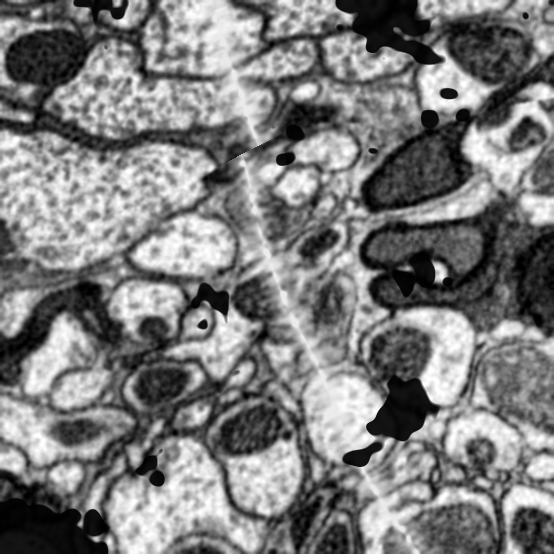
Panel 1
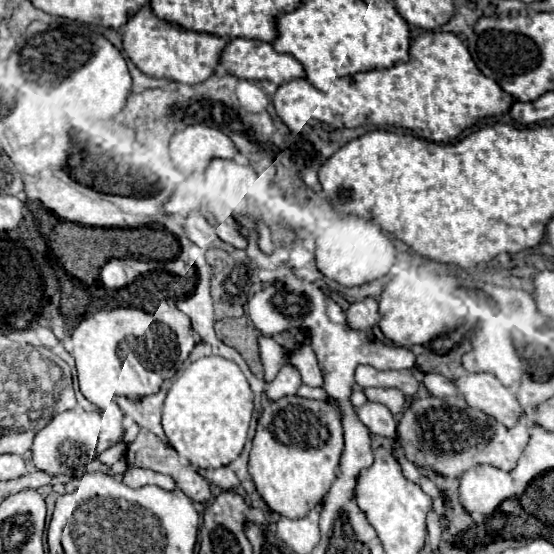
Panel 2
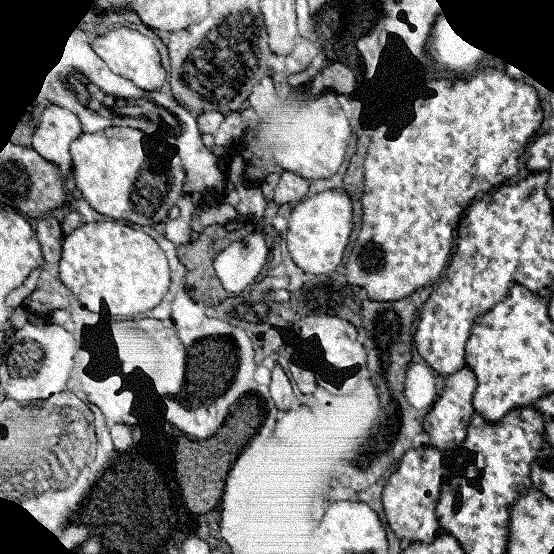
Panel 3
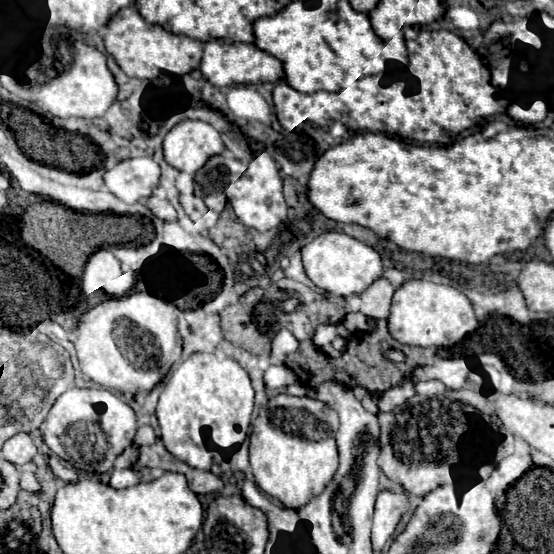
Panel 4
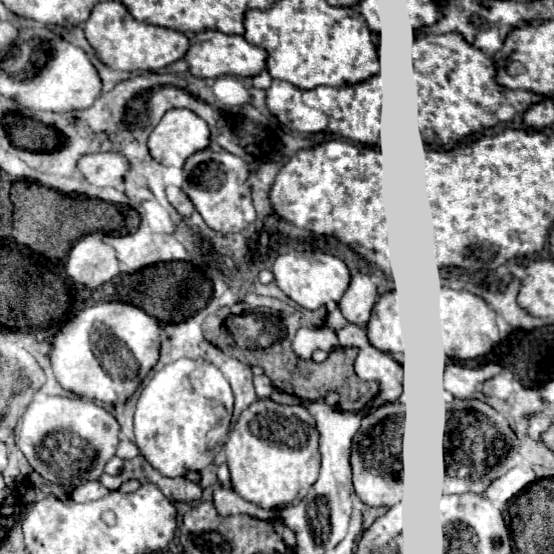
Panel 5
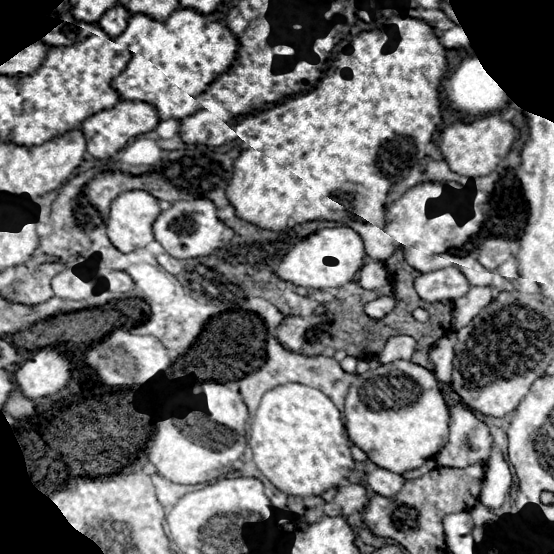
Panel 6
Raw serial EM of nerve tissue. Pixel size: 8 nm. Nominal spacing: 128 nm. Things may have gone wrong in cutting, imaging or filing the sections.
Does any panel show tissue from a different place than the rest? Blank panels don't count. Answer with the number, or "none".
none

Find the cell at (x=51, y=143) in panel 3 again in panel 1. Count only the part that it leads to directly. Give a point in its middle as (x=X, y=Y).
(x=179, y=490)

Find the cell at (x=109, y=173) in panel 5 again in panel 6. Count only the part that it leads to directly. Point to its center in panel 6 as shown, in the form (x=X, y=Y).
(x=73, y=284)

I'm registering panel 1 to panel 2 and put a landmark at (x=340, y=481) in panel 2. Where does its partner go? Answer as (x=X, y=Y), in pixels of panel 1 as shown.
(x=213, y=481)

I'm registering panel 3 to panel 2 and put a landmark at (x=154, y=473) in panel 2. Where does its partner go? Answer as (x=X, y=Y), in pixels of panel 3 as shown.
(x=34, y=282)

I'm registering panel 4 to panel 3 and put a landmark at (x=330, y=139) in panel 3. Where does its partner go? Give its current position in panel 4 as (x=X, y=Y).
(x=431, y=299)

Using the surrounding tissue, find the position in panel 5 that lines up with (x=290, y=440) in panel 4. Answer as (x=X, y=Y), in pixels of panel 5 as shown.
(x=266, y=448)

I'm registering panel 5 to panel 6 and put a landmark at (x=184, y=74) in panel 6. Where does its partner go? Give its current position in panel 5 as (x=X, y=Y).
(x=311, y=68)

